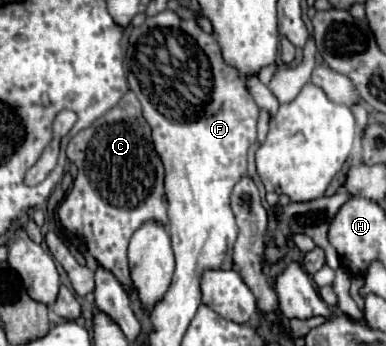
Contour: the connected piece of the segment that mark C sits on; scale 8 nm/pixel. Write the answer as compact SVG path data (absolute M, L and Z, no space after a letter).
M127 92L127 94L123 96L123 100L115 106L115 110L109 110L103 118L95 120L89 128L85 128L85 130L81 130L77 136L73 136L71 142L69 142L69 146L67 146L67 158L77 166L77 178L75 178L73 190L71 190L71 192L67 194L67 198L59 204L59 220L61 220L61 224L63 224L65 230L81 236L81 238L87 242L87 248L89 248L89 252L95 256L95 260L97 260L103 268L111 270L111 272L115 274L115 278L129 290L129 288L131 288L131 280L129 280L129 266L127 266L127 244L129 244L133 232L135 232L137 228L141 228L145 222L159 222L161 226L165 226L165 224L167 224L167 206L169 206L169 204L167 204L167 198L165 198L165 194L163 194L163 164L161 164L159 156L157 156L155 150L153 150L151 128L149 128L149 124L145 122L145 118L143 118L143 114L141 114L141 104L139 104L137 96L135 96L133 92Z

